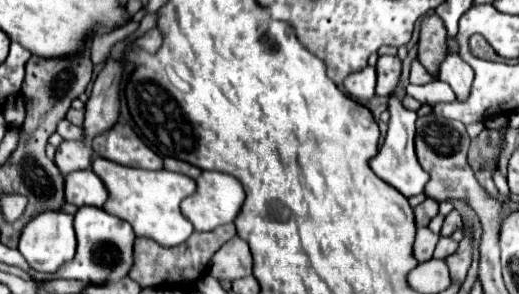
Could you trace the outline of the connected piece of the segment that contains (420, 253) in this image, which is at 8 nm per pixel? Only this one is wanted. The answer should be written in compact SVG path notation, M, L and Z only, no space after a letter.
M423 227L423 229L417 229L417 237L415 237L415 245L413 245L413 251L415 251L415 259L419 263L423 261L429 261L433 257L433 249L439 241L439 235L431 233L431 229Z

